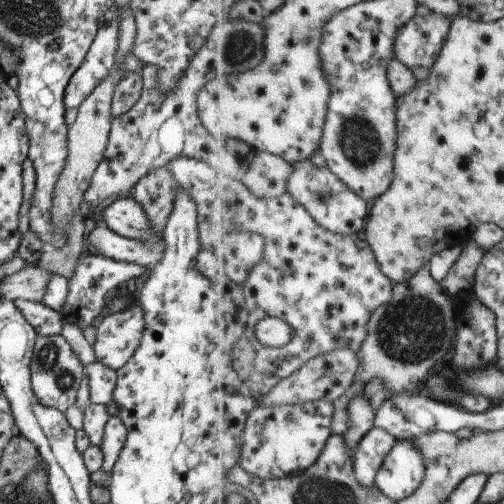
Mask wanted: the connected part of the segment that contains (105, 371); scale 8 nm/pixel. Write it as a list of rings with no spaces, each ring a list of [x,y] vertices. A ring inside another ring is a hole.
[[[98,360],[88,367],[90,380],[89,403],[106,405],[113,400],[113,391],[117,384],[117,372],[114,369],[103,366]]]

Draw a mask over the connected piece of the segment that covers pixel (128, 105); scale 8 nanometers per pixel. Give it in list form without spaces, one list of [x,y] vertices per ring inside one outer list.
[[[128,72],[125,78],[120,80],[112,98],[112,120],[121,117],[139,102],[143,87],[144,81],[140,73]]]

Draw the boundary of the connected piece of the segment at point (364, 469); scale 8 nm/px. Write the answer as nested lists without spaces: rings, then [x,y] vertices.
[[[378,427],[364,438],[355,459],[356,472],[364,486],[374,488],[377,485],[378,473],[398,441],[394,434]]]

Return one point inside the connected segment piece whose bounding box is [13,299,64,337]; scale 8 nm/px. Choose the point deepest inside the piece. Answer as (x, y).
(46, 322)

